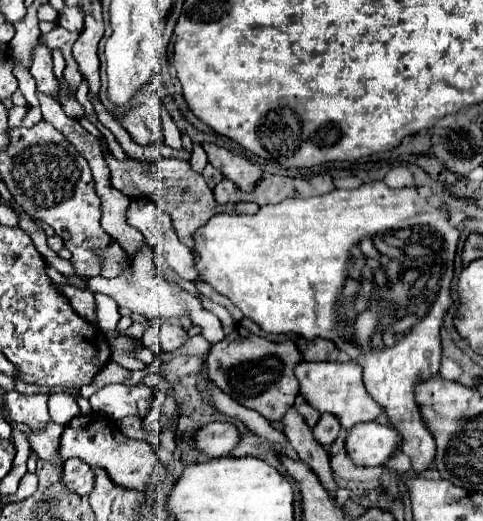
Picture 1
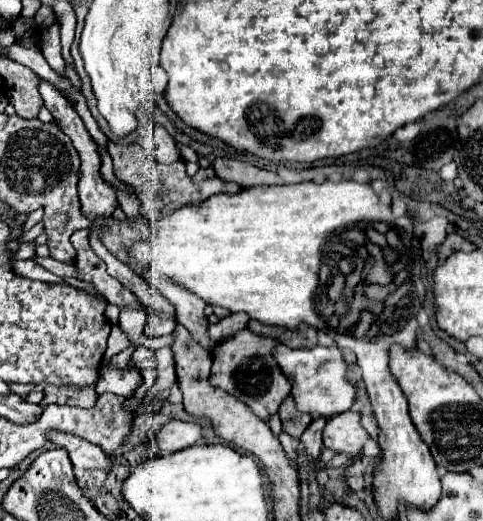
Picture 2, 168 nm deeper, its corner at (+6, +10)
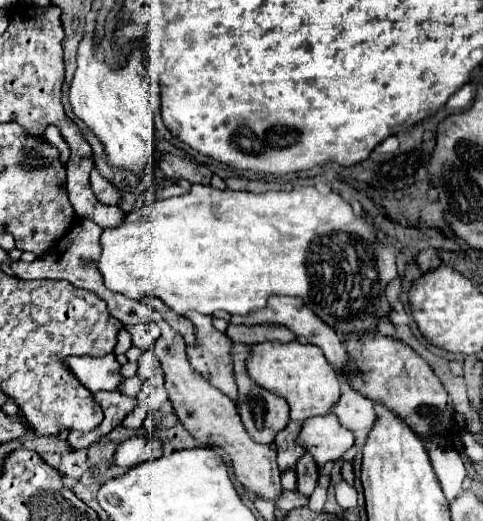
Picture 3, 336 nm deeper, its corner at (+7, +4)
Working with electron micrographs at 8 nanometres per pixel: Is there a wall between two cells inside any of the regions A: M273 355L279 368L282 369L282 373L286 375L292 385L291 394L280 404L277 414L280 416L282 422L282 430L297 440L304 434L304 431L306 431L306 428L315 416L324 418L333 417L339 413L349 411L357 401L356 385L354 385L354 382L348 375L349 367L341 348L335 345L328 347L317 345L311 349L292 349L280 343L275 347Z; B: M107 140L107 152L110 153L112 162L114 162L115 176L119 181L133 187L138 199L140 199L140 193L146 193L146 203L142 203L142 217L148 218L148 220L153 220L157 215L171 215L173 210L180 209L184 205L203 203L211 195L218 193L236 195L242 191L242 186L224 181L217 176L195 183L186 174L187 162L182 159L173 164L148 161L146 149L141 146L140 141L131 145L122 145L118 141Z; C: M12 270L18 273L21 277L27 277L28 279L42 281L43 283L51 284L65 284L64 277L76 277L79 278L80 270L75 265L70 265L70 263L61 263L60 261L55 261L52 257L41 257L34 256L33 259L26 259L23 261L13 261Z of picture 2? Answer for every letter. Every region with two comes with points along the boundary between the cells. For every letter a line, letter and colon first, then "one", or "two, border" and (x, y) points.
A: two, border (291, 393), (295, 406), (299, 410), (310, 412), (314, 416)
B: one
C: two, border (32, 259), (54, 274), (63, 277)

